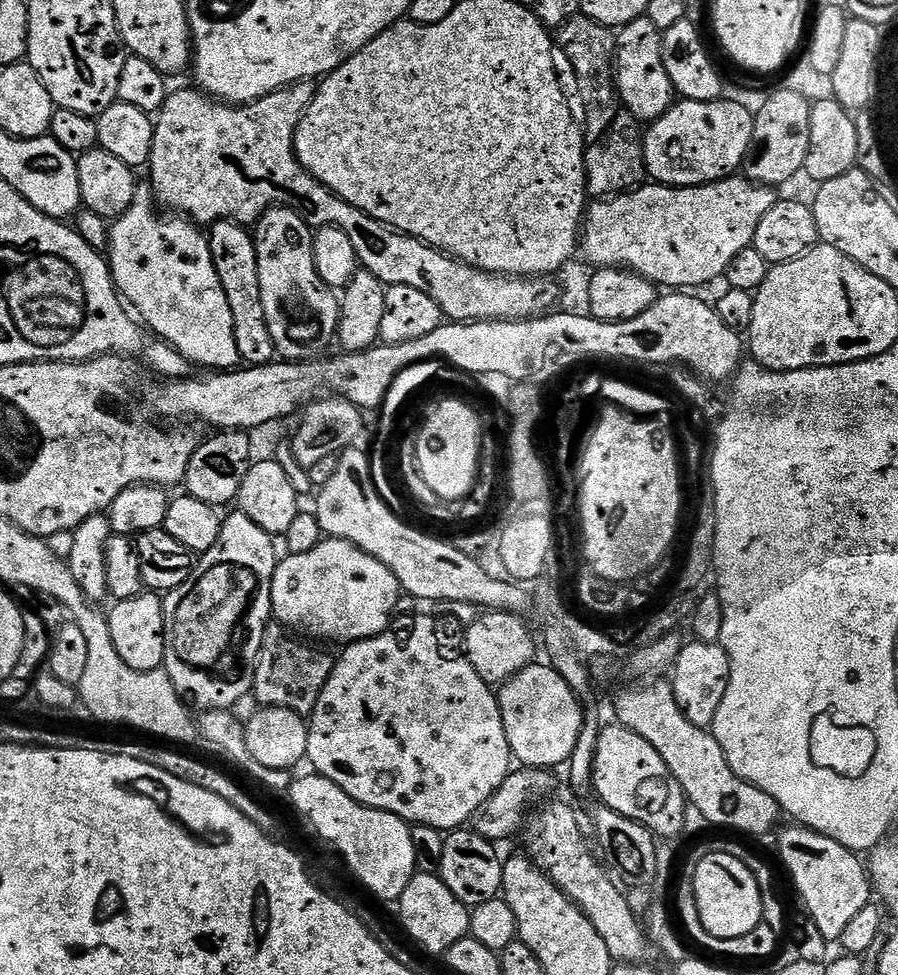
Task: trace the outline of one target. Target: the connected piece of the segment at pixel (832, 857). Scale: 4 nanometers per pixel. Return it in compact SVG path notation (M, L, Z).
M791 827L779 833L780 860L785 870L792 875L792 884L797 894L804 899L811 922L827 941L839 941L846 925L874 896L865 861L846 846L834 842L834 838L826 838L811 828Z

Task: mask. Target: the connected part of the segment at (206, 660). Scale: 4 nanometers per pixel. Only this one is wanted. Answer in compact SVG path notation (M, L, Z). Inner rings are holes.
M233 510L224 516L222 534L209 552L195 561L190 578L173 588L164 601L164 662L170 682L174 682L181 700L197 704L200 710L231 709L244 695L252 692L256 660L262 650L262 638L272 614L272 579L276 573L278 555L273 537L245 512Z

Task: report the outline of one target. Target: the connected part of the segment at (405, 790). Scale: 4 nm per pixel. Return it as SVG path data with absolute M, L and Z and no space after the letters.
M404 616L393 619L387 632L372 636L369 640L357 640L343 649L344 652L333 663L332 673L314 706L308 725L308 755L307 763L312 763L317 773L330 782L337 784L350 798L368 808L377 808L383 812L394 814L398 818L407 820L409 825L436 828L443 834L463 829L464 824L473 819L481 806L491 798L502 786L502 782L513 771L514 761L512 751L502 734L496 736L480 736L480 675L467 662L456 661L456 652L444 645L440 637L440 628L436 625L437 617L432 616Z

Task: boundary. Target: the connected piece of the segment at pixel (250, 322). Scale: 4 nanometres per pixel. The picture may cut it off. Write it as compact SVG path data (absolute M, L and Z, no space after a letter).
M218 220L211 225L207 238L214 266L218 270L218 278L222 282L222 290L226 290L226 302L230 302L230 314L234 314L234 342L238 342L241 361L248 366L273 363L278 353L274 338L270 336L270 326L266 324L266 310L262 310L262 290L258 286L258 258L253 233L245 225L237 224L235 220Z

